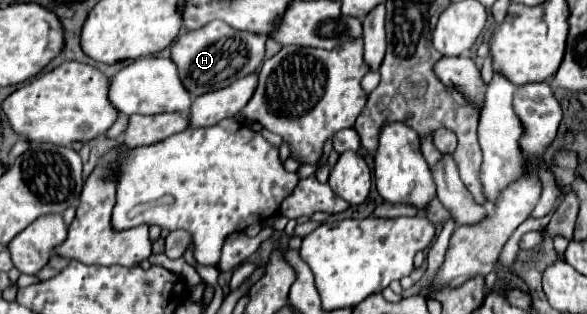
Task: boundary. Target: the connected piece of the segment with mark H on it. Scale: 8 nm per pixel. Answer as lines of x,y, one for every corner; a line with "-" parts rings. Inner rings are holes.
215,20
199,30
185,32
171,48
171,60
179,66
183,86
191,96
201,96
211,90
221,90
255,72
265,58
265,36
233,30
231,26

